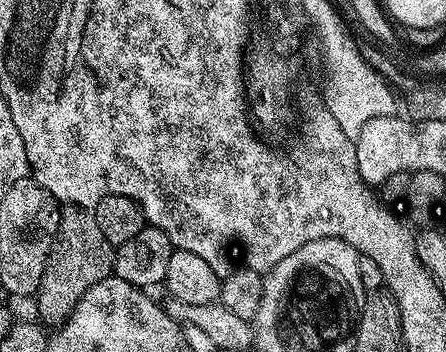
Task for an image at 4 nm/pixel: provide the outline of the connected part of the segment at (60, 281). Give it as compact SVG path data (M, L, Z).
M83 208L62 211L57 241L47 258L47 271L41 276L37 291L39 298L38 321L47 328L58 328L70 318L76 304L101 280L112 277L113 247L101 236L94 213Z

